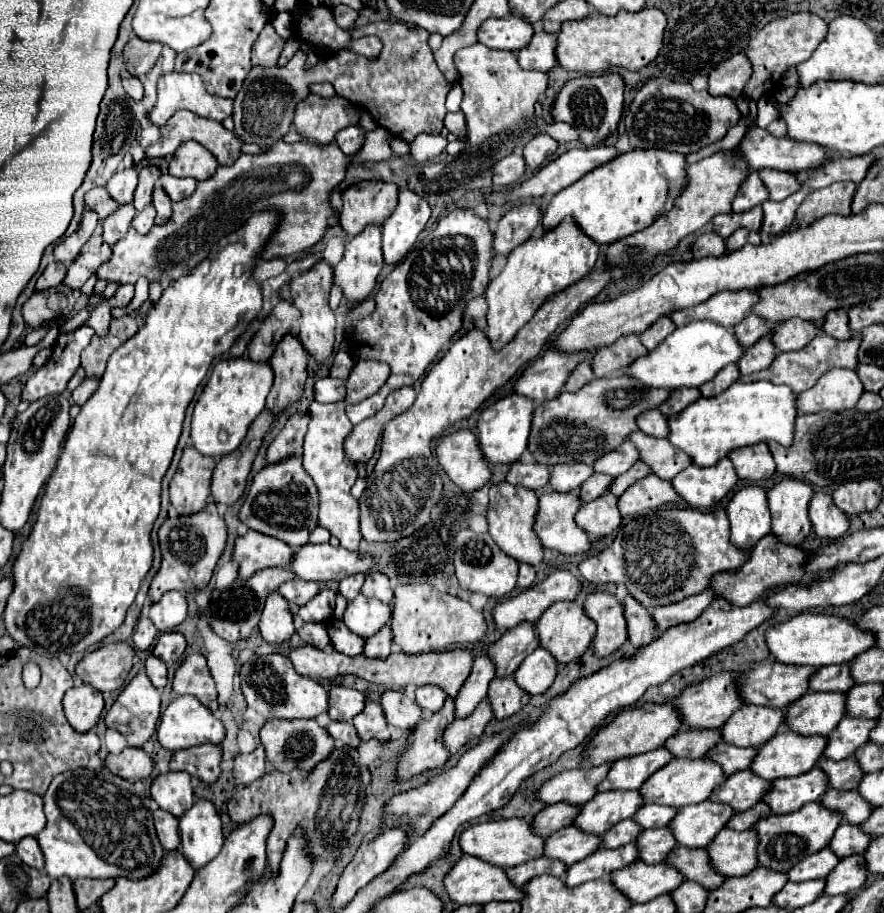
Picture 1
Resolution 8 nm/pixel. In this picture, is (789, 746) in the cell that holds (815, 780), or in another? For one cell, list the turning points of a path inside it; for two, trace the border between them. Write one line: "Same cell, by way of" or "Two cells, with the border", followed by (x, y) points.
Two cells, with the border (771, 782), (778, 780), (779, 778), (797, 777), (799, 776), (799, 774), (805, 774), (805, 772), (810, 772), (816, 765), (818, 765)

